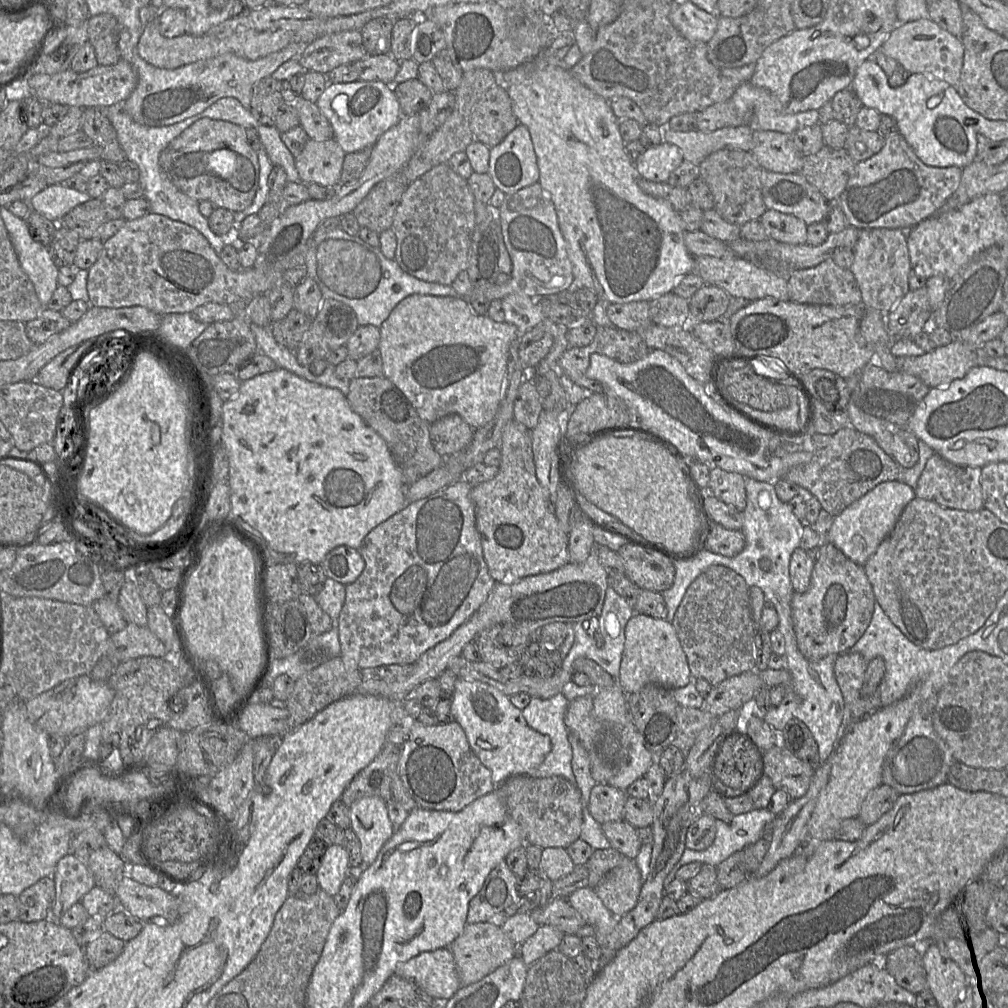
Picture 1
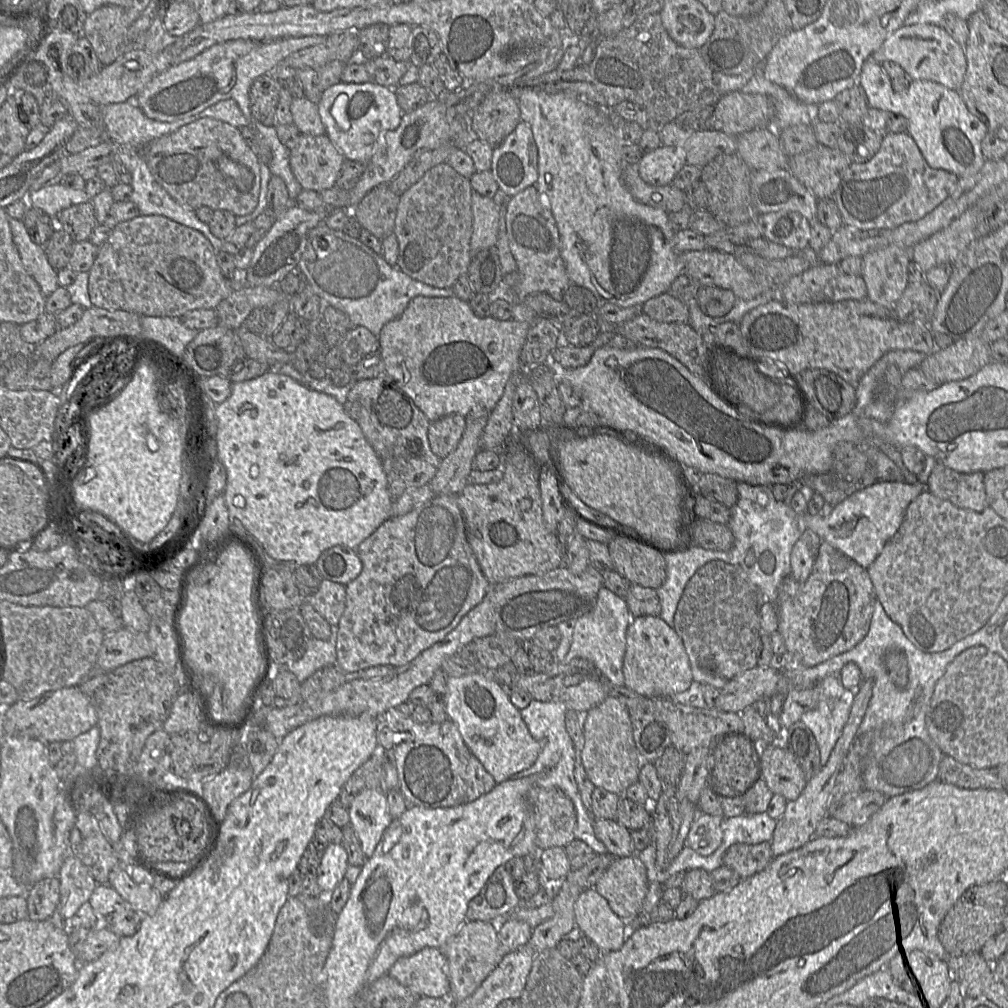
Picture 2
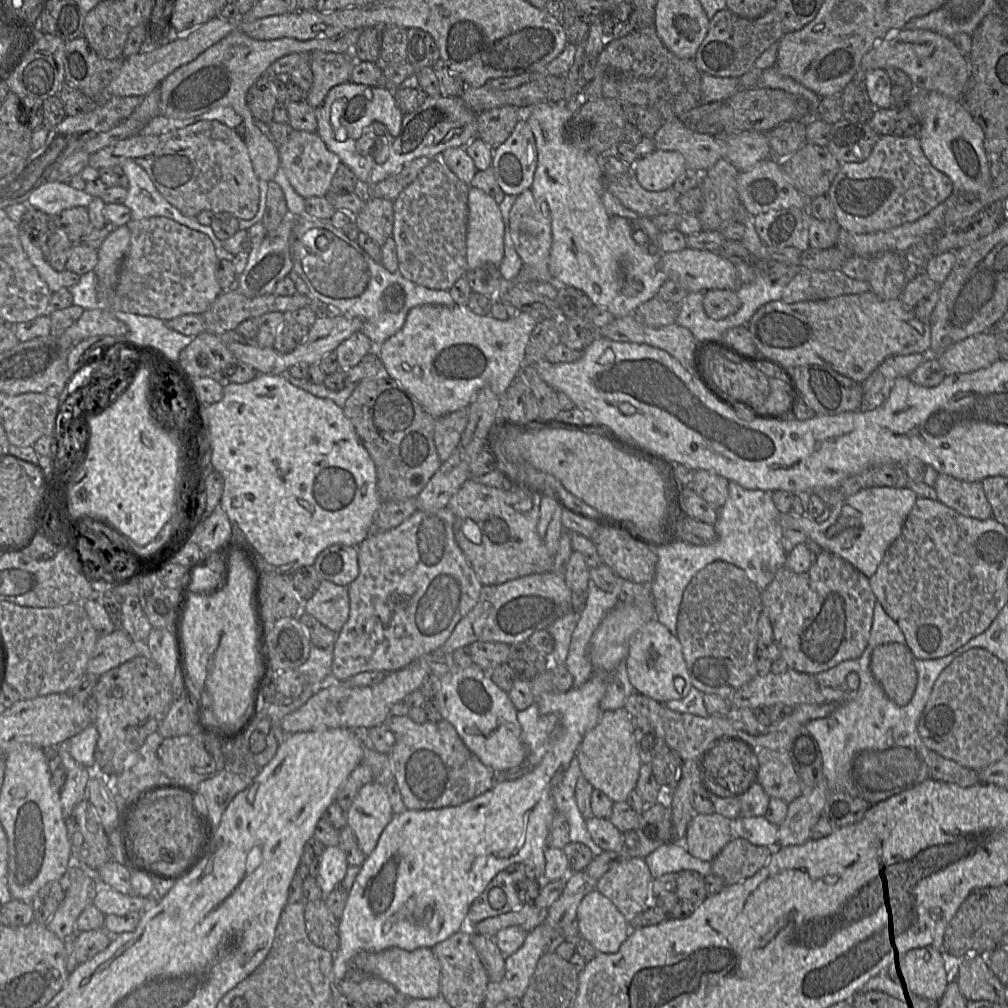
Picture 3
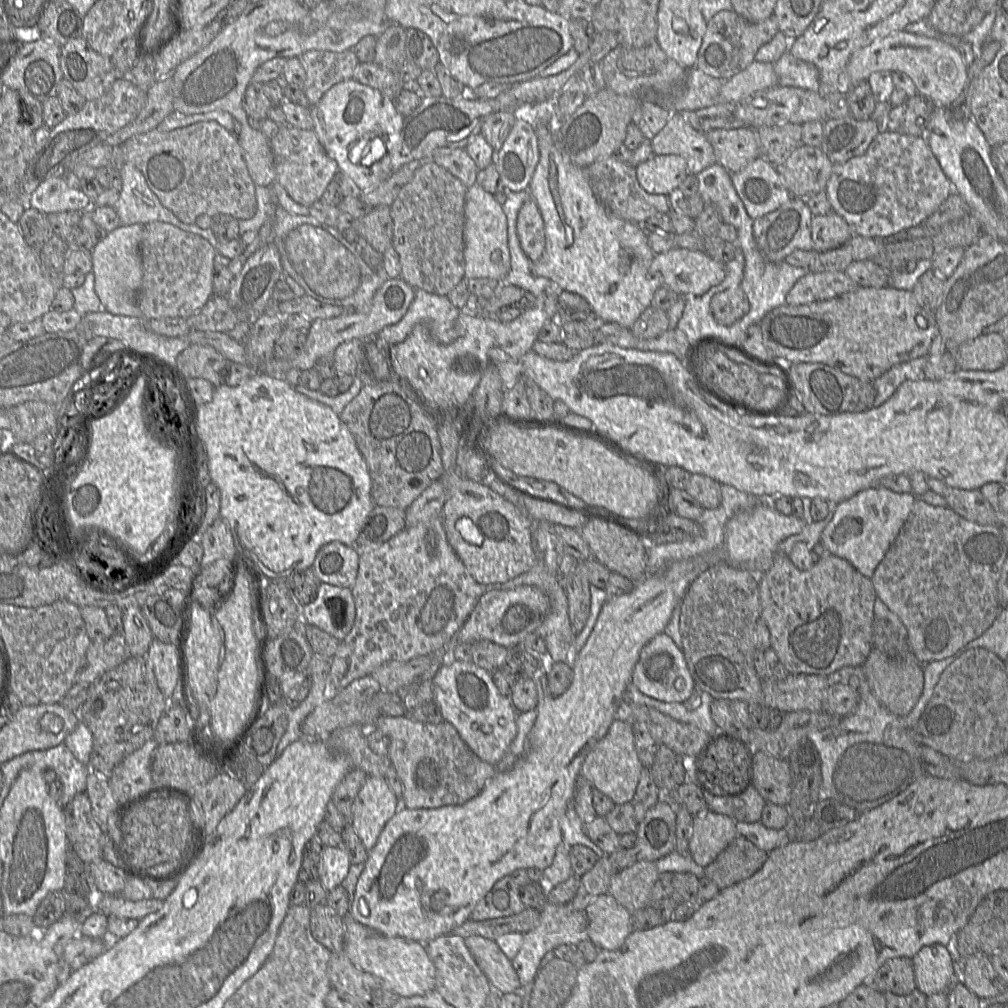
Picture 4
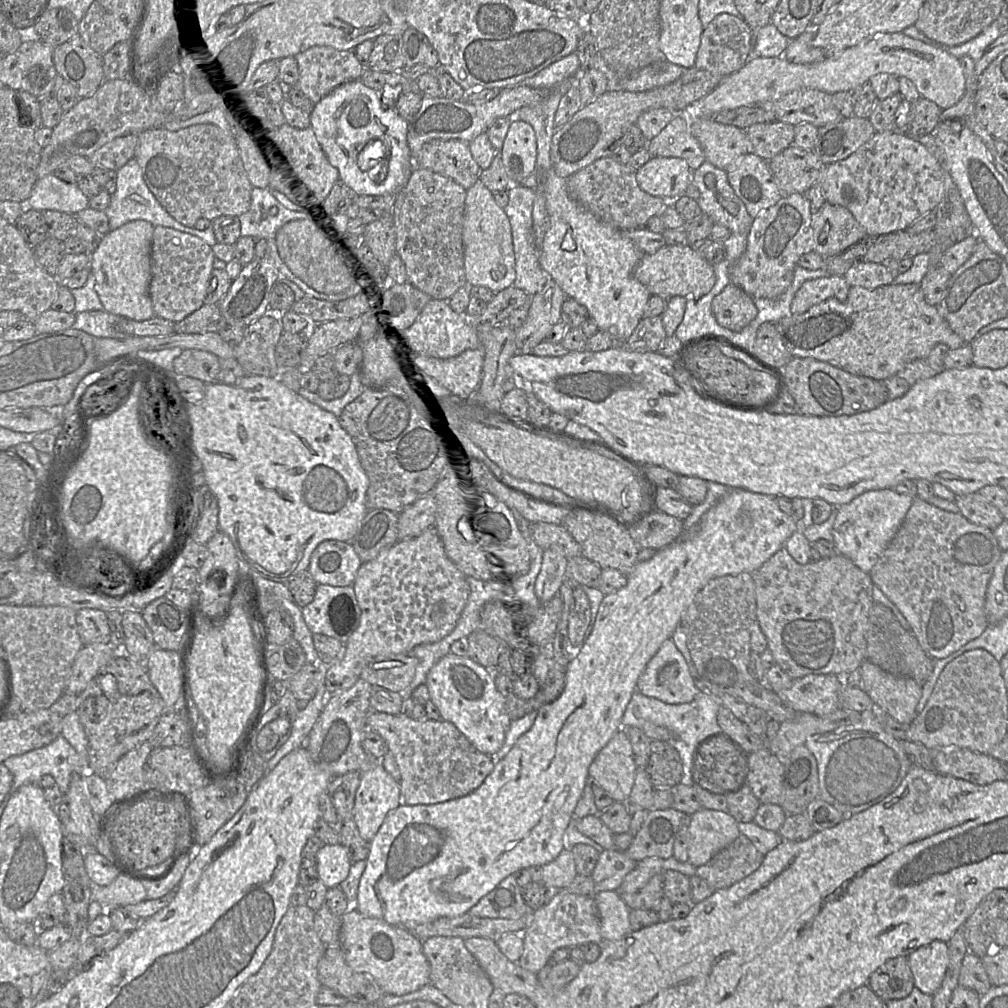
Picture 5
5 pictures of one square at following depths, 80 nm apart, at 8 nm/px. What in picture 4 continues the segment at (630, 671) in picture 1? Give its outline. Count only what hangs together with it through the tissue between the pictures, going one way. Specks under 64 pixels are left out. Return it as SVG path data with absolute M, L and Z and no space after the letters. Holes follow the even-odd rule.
M665 632L656 635L641 650L639 660L633 669L632 683L643 694L663 702L684 702L695 689L682 650Z

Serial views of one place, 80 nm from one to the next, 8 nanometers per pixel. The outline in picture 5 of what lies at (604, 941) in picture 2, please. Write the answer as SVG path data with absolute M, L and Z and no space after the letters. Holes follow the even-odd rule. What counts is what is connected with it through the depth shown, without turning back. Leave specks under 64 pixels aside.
M602 891L594 895L603 940L617 941L630 932L630 909L618 891Z

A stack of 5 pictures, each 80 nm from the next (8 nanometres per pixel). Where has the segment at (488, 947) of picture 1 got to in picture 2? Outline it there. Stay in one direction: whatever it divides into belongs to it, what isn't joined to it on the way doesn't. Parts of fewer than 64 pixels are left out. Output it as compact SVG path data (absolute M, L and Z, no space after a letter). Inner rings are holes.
M466 921L456 934L440 949L448 961L448 978L450 982L449 998L460 1002L482 984L505 956L505 948L498 936L498 926L489 921Z

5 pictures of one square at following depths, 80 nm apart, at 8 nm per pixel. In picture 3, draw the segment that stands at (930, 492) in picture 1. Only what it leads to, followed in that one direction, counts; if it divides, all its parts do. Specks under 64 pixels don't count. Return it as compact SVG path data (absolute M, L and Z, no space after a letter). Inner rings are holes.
M938 474L933 488L939 502L964 516L979 520L992 517L992 508L981 481L966 482L946 474Z

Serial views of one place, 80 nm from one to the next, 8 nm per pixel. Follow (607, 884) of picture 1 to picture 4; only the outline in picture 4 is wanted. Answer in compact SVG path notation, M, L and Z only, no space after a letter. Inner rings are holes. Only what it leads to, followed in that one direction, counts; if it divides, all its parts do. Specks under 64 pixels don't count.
M654 861L636 862L612 876L608 894L631 915L649 905L649 895L658 877Z

